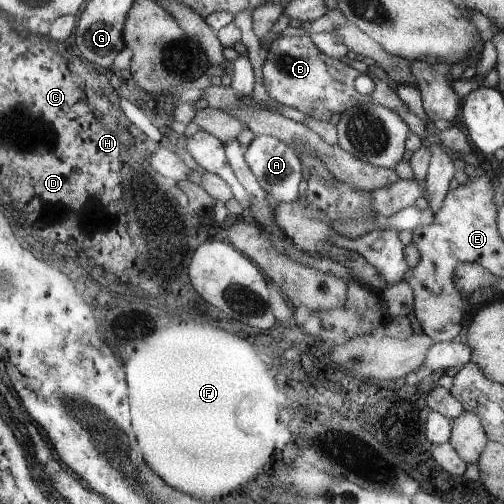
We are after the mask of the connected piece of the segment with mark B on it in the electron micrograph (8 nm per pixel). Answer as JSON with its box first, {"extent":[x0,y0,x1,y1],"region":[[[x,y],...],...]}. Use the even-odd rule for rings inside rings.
{"extent":[262,35,426,140],"region":[[[280,35],[266,49],[263,57],[262,84],[276,103],[296,108],[306,117],[314,117],[319,121],[328,122],[332,118],[332,114],[343,113],[362,103],[375,102],[399,112],[399,115],[407,121],[412,132],[424,140],[426,123],[408,108],[396,91],[390,88],[390,83],[379,80],[368,72],[368,76],[375,82],[375,91],[371,95],[358,93],[354,87],[354,80],[361,72],[340,62],[340,59],[334,60],[334,58],[328,58],[326,54],[322,54],[312,44],[308,35],[300,36],[300,38],[284,38]]]}

